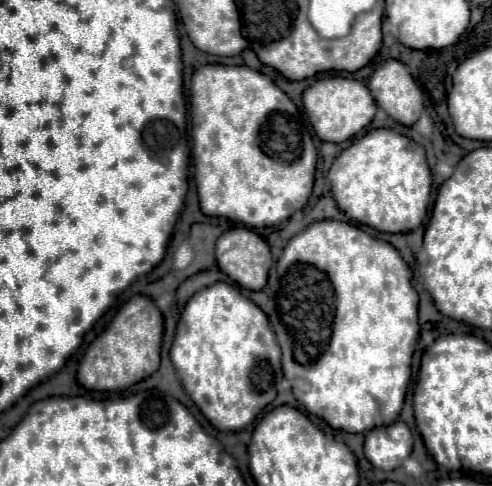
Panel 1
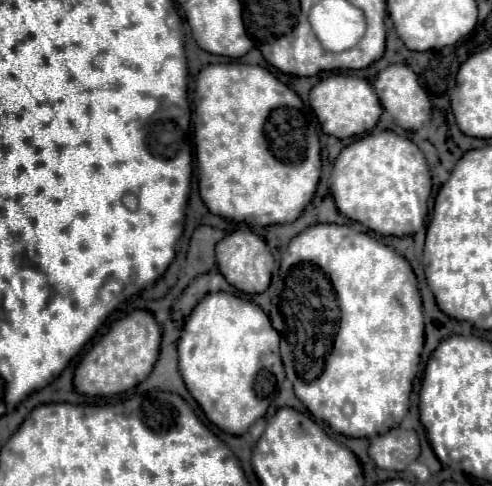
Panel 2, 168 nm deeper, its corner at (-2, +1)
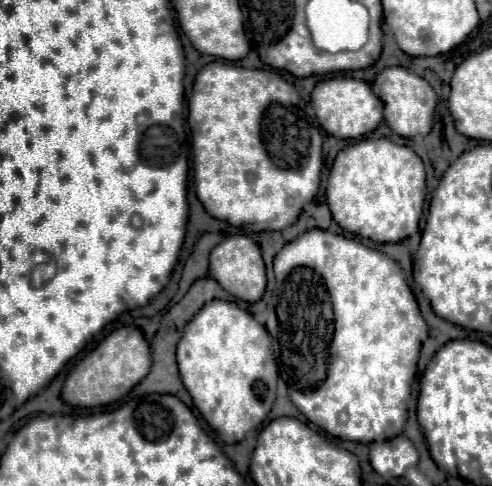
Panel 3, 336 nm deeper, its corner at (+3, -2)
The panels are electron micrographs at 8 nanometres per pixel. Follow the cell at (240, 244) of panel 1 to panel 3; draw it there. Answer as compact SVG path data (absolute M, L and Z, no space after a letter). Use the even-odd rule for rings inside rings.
M236 234L236 236L228 236L226 240L222 240L218 246L212 248L210 252L210 276L232 296L244 300L244 302L258 302L266 290L266 270L264 270L264 260L260 254L258 244L244 236L244 234Z

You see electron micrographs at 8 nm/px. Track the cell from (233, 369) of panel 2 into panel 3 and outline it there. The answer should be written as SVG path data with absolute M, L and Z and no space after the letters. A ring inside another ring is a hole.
M212 300L206 304L186 326L184 336L178 342L176 356L184 388L190 392L194 406L200 410L204 420L222 436L224 442L242 442L244 436L260 426L268 412L272 410L278 382L278 368L274 354L270 350L270 336L262 324L254 320L252 314L238 308L234 302Z

